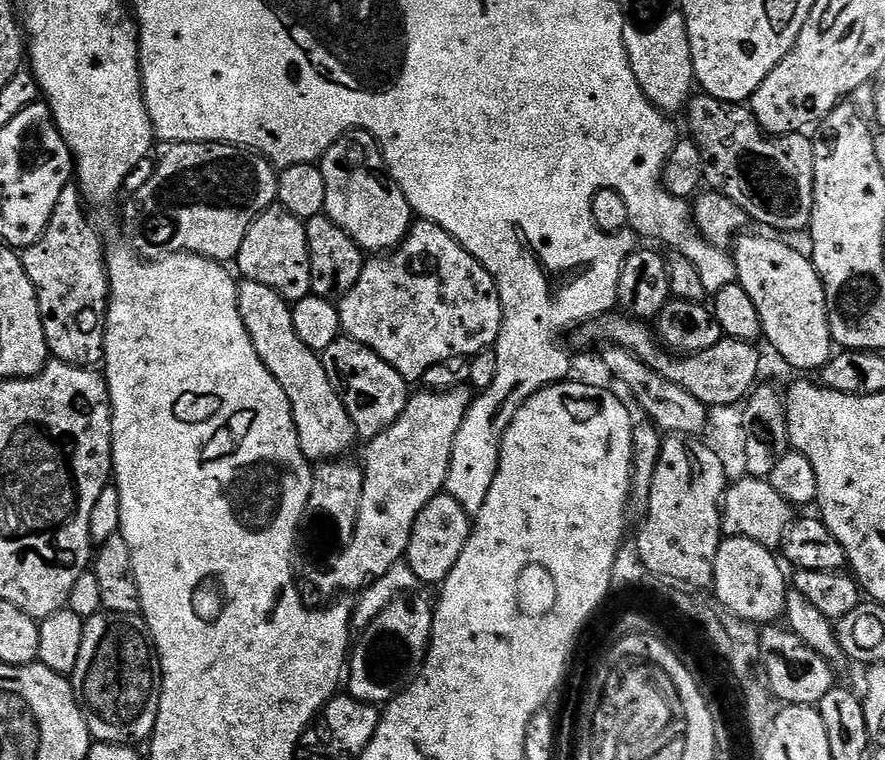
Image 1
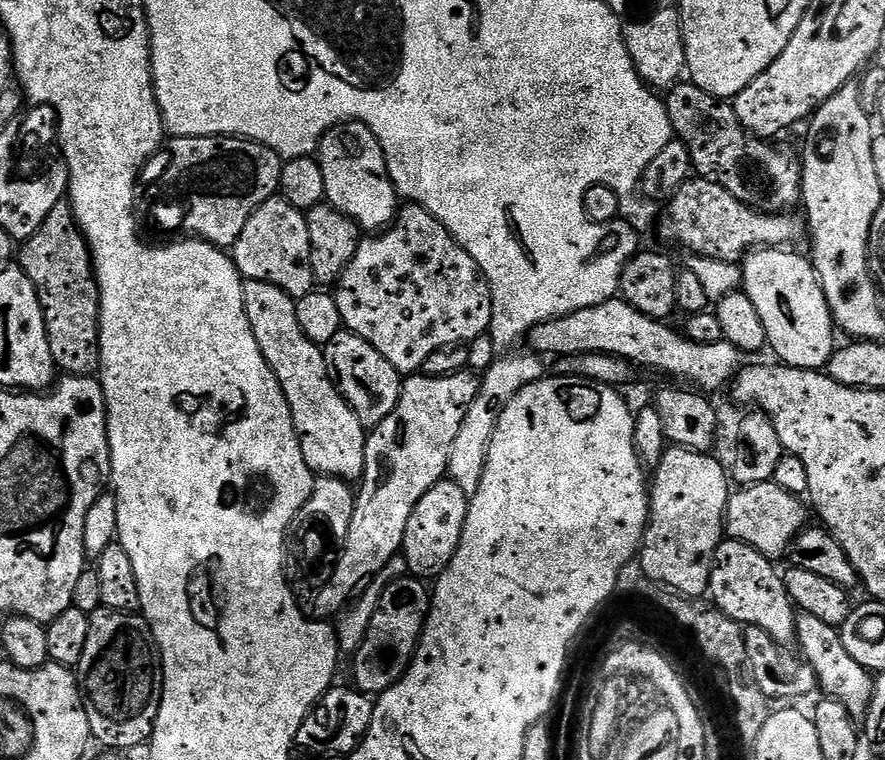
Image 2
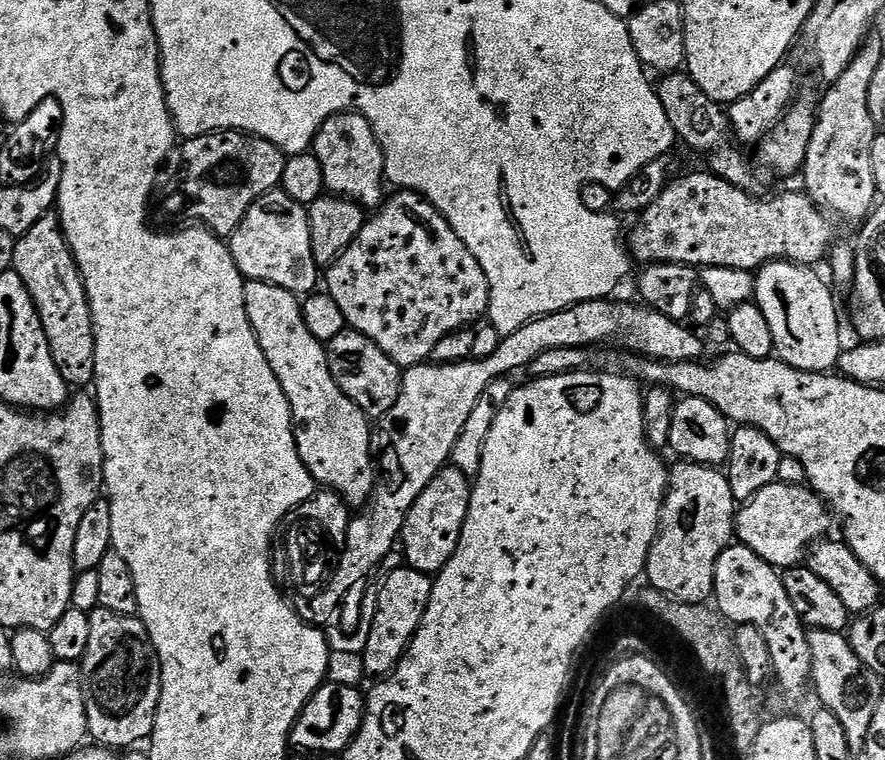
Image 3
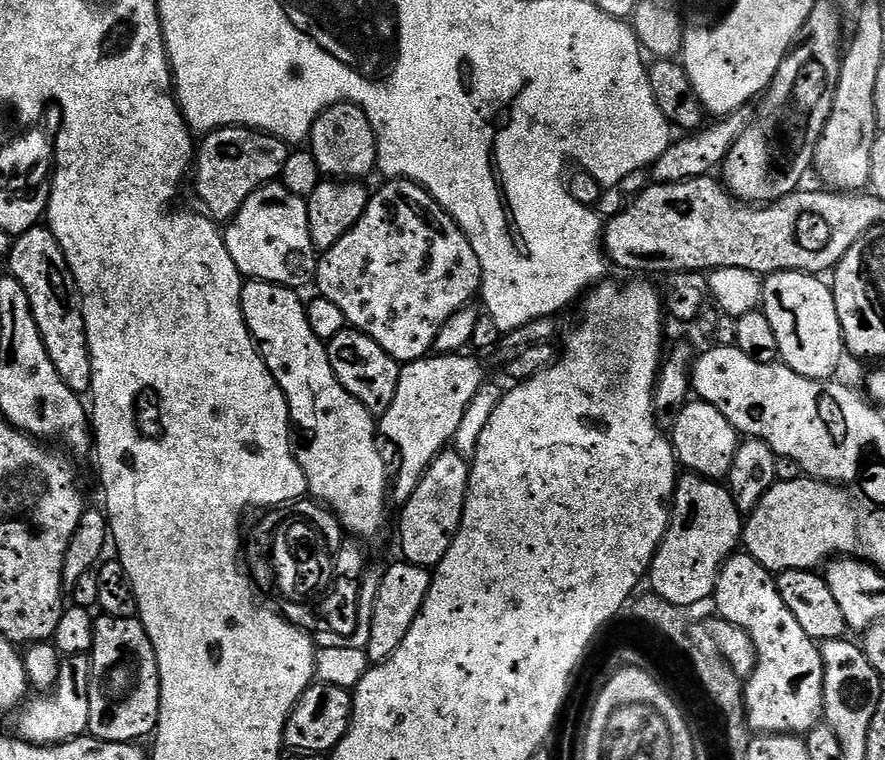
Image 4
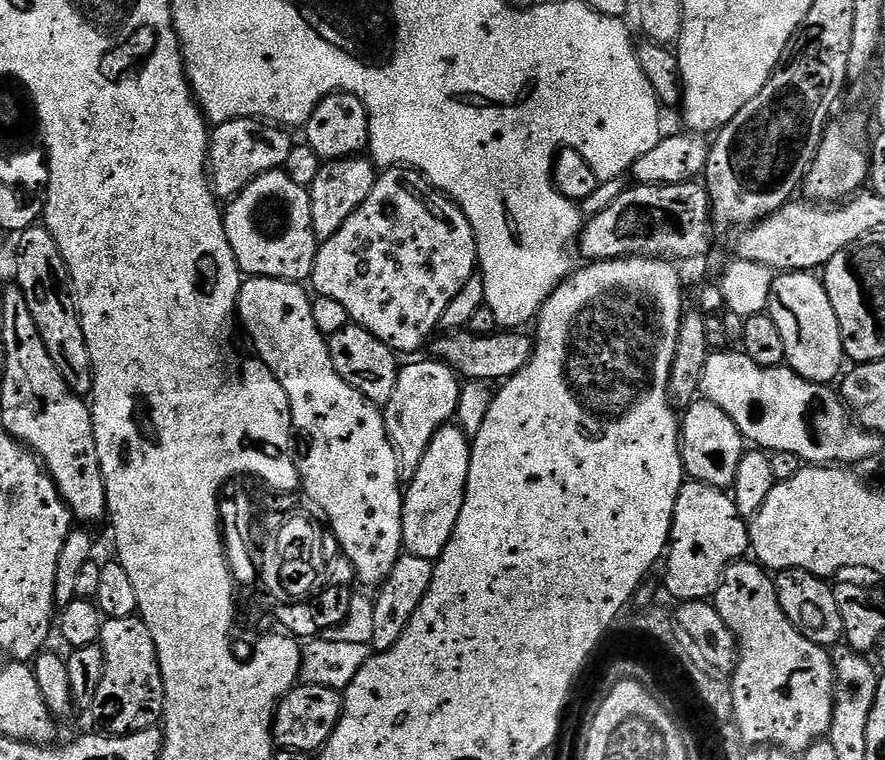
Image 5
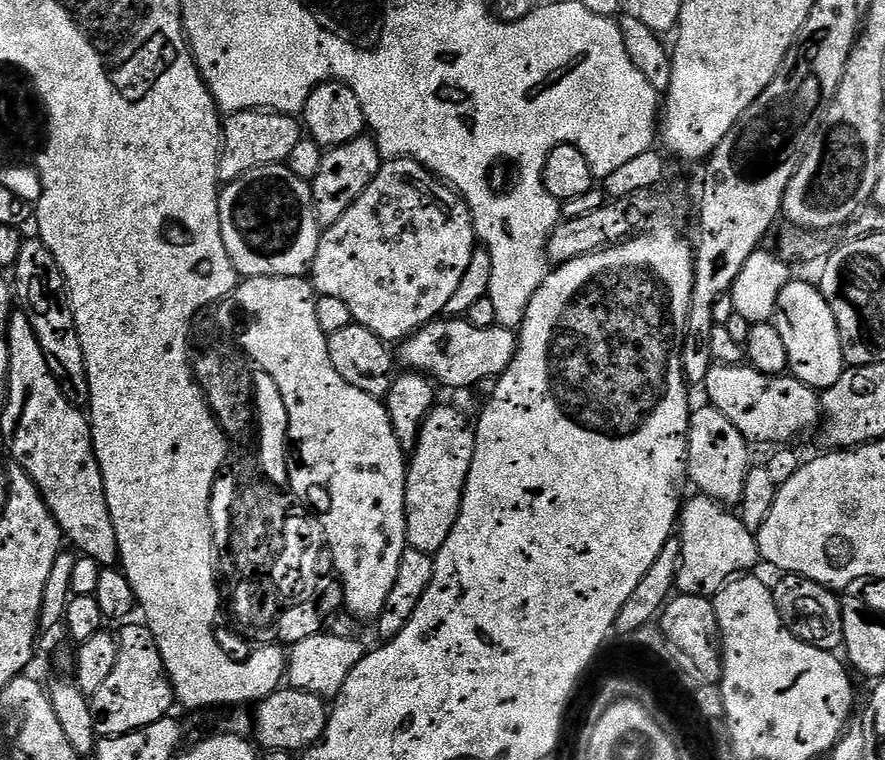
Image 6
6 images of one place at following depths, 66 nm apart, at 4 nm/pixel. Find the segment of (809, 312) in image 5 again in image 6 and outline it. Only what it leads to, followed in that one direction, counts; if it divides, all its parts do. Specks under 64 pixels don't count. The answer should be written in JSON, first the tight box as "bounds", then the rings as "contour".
{"bounds":[774,278,846,390],"contour":[[[800,278],[790,281],[782,290],[782,294],[778,294],[774,323],[786,345],[791,375],[797,380],[811,388],[823,390],[834,386],[834,382],[842,378],[846,365],[838,326],[834,322],[834,314],[826,298],[815,283],[807,284]]]}

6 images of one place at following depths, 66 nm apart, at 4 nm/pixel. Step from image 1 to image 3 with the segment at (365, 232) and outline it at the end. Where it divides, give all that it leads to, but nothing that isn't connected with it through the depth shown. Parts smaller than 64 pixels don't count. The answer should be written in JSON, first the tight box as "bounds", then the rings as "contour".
{"bounds":[314,112,386,210],"contour":[[[339,112],[326,122],[322,122],[316,135],[314,154],[318,158],[318,162],[322,162],[324,186],[329,193],[342,196],[346,200],[352,200],[365,210],[375,209],[385,199],[386,192],[380,189],[386,184],[382,146],[370,126],[370,122],[360,112]]]}

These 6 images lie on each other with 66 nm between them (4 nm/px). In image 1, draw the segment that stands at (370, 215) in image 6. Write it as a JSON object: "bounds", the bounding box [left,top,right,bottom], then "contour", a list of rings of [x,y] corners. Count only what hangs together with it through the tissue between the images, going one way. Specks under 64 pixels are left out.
{"bounds":[338,219,504,382],"contour":[[[417,219],[399,248],[391,254],[376,254],[365,259],[358,282],[338,302],[343,335],[374,350],[409,382],[423,381],[430,366],[447,360],[463,361],[487,352],[500,333],[504,311],[494,278],[442,226]]]}

